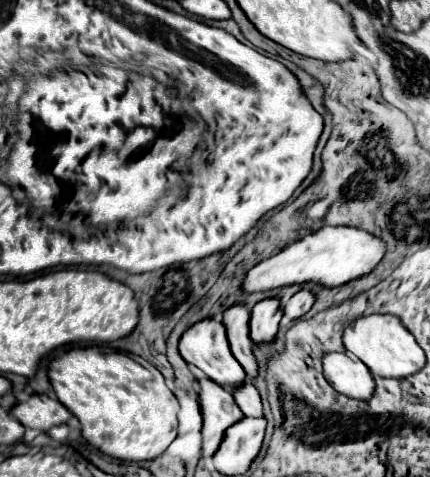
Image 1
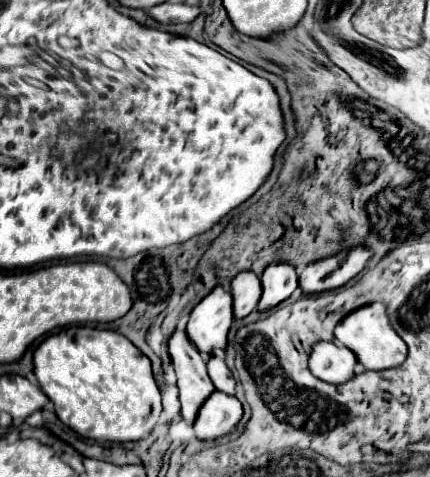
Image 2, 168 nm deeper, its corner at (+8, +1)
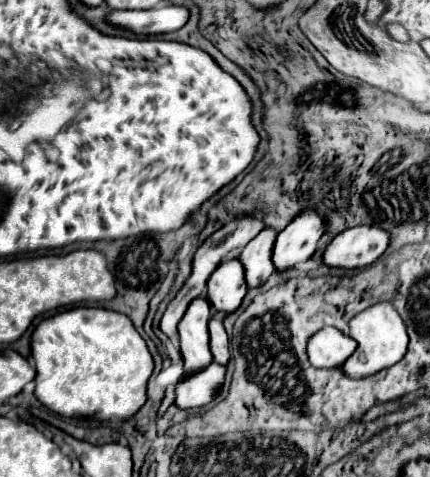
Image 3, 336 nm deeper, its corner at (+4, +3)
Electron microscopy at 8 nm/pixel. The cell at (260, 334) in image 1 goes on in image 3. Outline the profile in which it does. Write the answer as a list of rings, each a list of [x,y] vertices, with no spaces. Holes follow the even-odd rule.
[[[306,209],[284,231],[278,233],[272,247],[272,261],[276,271],[294,269],[298,263],[310,259],[316,251],[318,239],[324,235],[324,219],[320,213]]]

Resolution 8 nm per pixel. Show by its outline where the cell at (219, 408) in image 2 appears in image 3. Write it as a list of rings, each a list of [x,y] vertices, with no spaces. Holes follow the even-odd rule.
[[[212,363],[200,375],[192,375],[192,379],[178,381],[176,385],[176,405],[180,409],[202,409],[206,405],[212,405],[216,395],[224,387],[226,369],[222,365]]]

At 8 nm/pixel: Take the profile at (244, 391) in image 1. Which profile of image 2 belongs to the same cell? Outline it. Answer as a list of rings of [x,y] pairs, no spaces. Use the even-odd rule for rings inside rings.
[[[214,353],[208,359],[208,373],[216,385],[216,389],[222,389],[226,393],[236,393],[236,381],[230,373],[230,369],[224,363],[224,355],[222,353]]]

